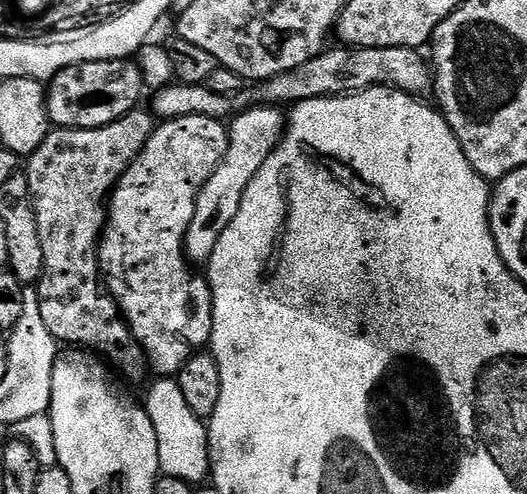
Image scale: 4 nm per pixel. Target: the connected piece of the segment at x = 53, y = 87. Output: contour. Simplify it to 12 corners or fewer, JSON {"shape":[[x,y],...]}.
{"shape":[[95,57],[48,80],[49,122],[99,129],[146,91],[132,58]]}

